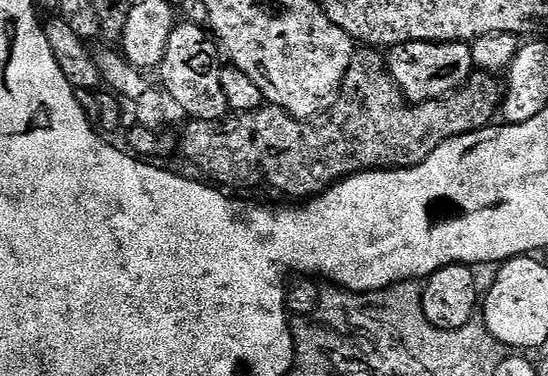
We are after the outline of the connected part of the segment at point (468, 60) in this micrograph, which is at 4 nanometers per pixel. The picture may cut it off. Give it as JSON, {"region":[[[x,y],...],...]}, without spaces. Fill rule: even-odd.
{"region":[[[414,41],[400,43],[391,48],[386,55],[386,70],[395,81],[396,86],[406,96],[407,102],[427,103],[440,99],[456,90],[473,74],[472,48],[467,42],[427,43]]]}

